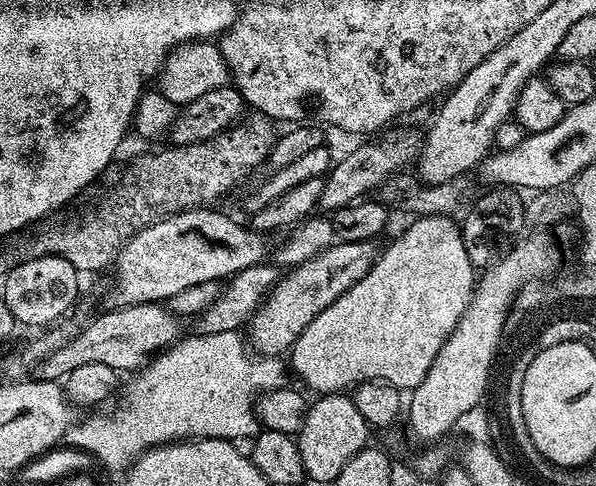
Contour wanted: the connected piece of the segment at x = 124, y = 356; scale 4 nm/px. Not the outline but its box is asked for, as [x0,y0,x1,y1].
[37,304,179,382]

